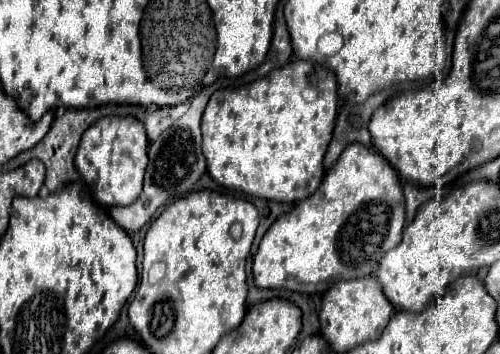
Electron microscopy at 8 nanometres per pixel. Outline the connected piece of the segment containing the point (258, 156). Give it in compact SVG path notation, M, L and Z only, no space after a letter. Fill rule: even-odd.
M291 60L287 66L283 68L277 68L273 72L269 72L265 78L261 80L255 80L253 84L249 86L243 86L243 88L235 88L235 90L217 90L205 112L203 112L203 120L201 120L201 132L203 132L203 142L201 142L201 150L207 158L207 170L211 174L211 178L215 182L219 182L221 186L225 188L233 188L233 190L241 190L249 196L255 196L255 198L265 198L265 200L275 200L275 202L299 202L299 200L305 200L309 198L317 186L321 184L321 178L323 178L323 156L327 152L327 146L331 142L331 132L333 132L333 124L335 124L335 116L337 116L337 88L335 88L335 76L327 70L321 68L321 72L317 74L317 70L303 62L303 60Z

